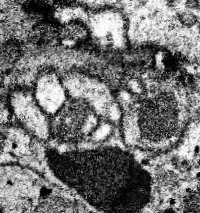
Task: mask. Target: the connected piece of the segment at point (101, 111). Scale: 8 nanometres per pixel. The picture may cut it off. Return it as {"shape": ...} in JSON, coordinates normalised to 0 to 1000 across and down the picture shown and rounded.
{"shape":[[[355,329],[305,366],[305,385],[315,385],[345,460],[425,469],[495,554],[525,554],[565,582],[605,573],[605,507],[575,469],[575,432],[545,413],[535,376]]]}

